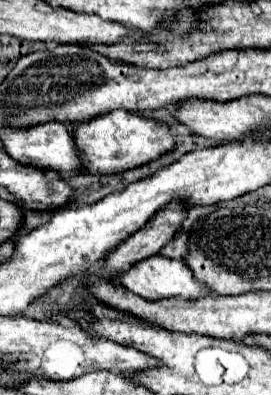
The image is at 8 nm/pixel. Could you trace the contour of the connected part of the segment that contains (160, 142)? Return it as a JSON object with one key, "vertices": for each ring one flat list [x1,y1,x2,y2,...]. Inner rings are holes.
{"vertices":[[110,111,108,115,100,115,100,119,90,119,88,123,72,125,72,137,82,159,84,171,90,175,122,173,150,163,174,149,174,135,168,125,162,125,154,119,138,117,130,111]]}

